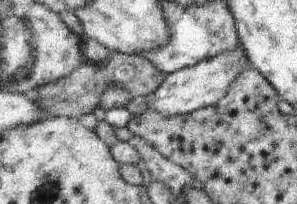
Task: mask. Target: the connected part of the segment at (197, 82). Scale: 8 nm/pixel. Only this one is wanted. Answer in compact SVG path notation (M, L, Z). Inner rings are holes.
M237 46L234 50L220 53L219 55L203 59L191 67L167 74L167 77L158 85L158 88L148 97L148 109L155 110L166 116L175 114L189 115L201 108L216 104L225 97L226 91L231 87L233 80L251 63L243 61L241 57L246 55L244 49Z

